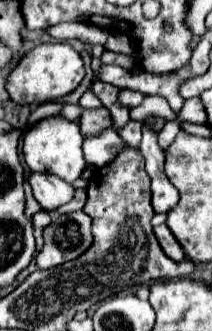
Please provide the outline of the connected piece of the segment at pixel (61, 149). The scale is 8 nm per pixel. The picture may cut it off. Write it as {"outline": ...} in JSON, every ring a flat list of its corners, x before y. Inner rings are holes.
{"outline":[[62,115,40,119,38,123,32,123,24,133,24,147,22,147,24,159,30,167,30,171,46,171,62,177,64,181,72,183,80,177,82,169,86,167,84,153,82,153,82,135,76,121,68,121]]}

